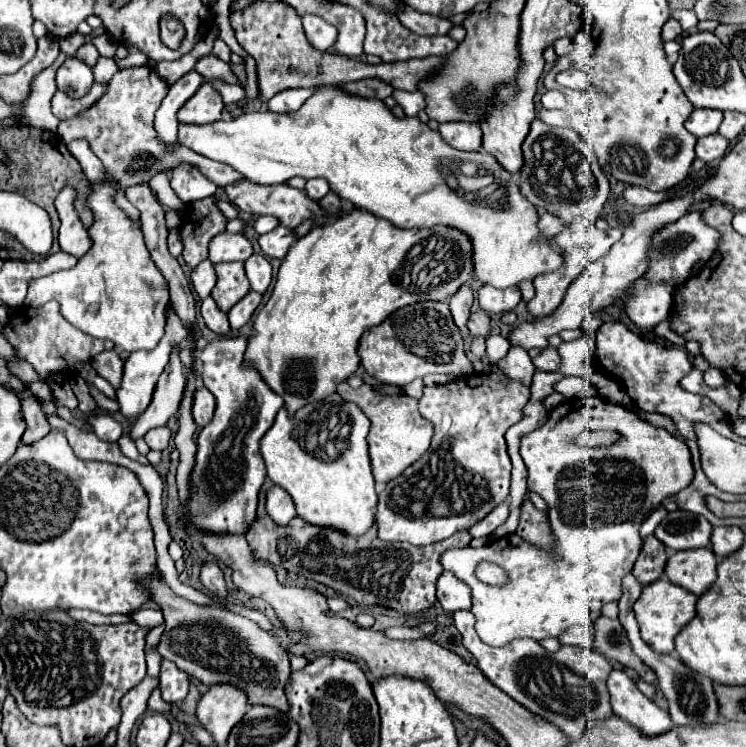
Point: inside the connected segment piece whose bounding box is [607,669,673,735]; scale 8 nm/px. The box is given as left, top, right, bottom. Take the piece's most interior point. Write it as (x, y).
(628, 702)

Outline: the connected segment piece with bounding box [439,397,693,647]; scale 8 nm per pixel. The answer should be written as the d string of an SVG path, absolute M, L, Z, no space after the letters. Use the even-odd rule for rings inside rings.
M601 397L585 399L585 403L583 403L581 407L577 407L575 401L565 401L565 403L561 403L557 409L553 409L553 411L549 413L545 425L541 425L541 427L537 427L535 431L523 435L519 453L521 453L521 457L523 457L523 461L525 461L525 467L527 467L527 487L529 487L529 491L541 495L541 497L545 499L545 503L549 505L547 517L549 517L549 525L551 525L551 535L555 537L555 541L553 541L555 551L551 551L551 555L549 555L549 551L545 553L545 551L539 549L537 545L531 545L531 543L525 540L517 546L517 535L509 535L509 537L497 538L495 541L483 545L483 547L477 547L477 549L475 549L475 547L455 547L455 549L447 549L447 551L441 555L441 559L439 559L443 571L451 571L459 581L463 581L463 583L471 589L471 601L473 601L471 613L473 613L475 619L477 619L477 621L475 621L475 631L477 631L477 635L479 635L487 645L499 645L499 647L501 647L501 645L507 645L507 643L513 641L513 639L521 639L521 637L529 637L529 639L535 639L535 641L541 641L541 639L545 639L545 637L559 637L559 633L567 631L567 629L573 627L573 625L593 623L597 617L601 617L603 605L605 605L605 603L611 603L611 601L619 601L619 597L623 595L623 591L621 591L621 581L623 581L623 577L625 577L627 573L631 573L631 569L633 569L633 565L635 565L635 561L637 561L637 557L639 557L639 551L641 551L639 525L641 525L641 521L647 519L647 515L649 515L663 499L677 495L677 493L679 493L681 489L685 489L685 487L691 483L691 479L693 479L693 465L691 465L691 459L689 459L689 449L687 449L687 445L685 445L683 441L675 439L671 433L667 433L667 431L661 429L661 427L649 425L647 421L639 419L633 411L629 411L629 409L625 409L625 407L621 407L621 405L609 403L609 401L601 399ZM589 427L593 427L593 429L613 429L613 431L619 431L623 439L621 439L619 443L615 443L613 447L593 449L593 451L581 449L581 447L569 443L571 439L575 439L579 433L583 433L583 431L589 429ZM481 559L489 559L489 561L497 563L497 565L507 573L507 583L505 583L505 585L487 585L487 583L481 583L479 579L475 579L475 573L473 573L473 571L475 571L475 565L477 565Z

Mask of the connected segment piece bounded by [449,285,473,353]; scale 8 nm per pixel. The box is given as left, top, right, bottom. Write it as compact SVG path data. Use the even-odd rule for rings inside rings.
M463 285L463 289L459 289L459 293L455 297L451 297L451 301L449 301L451 315L453 315L455 323L461 329L467 353L469 353L469 347L471 347L471 337L469 337L469 329L467 329L467 319L469 319L469 307L471 307L471 303L473 303L473 293L471 293L469 285Z

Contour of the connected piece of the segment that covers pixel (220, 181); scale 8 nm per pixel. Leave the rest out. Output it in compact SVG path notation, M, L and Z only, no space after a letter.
M141 65L141 67L119 69L109 81L107 93L87 111L79 113L73 119L61 121L57 133L61 139L65 139L65 143L71 143L75 139L85 139L91 151L103 161L107 173L111 173L111 177L123 189L133 185L147 185L153 175L169 173L179 163L195 165L205 177L209 177L219 187L239 181L241 175L235 173L235 169L231 169L229 165L211 161L183 145L167 145L167 143L163 145L163 141L157 139L153 117L167 91L169 91L169 83L161 79L153 67Z

